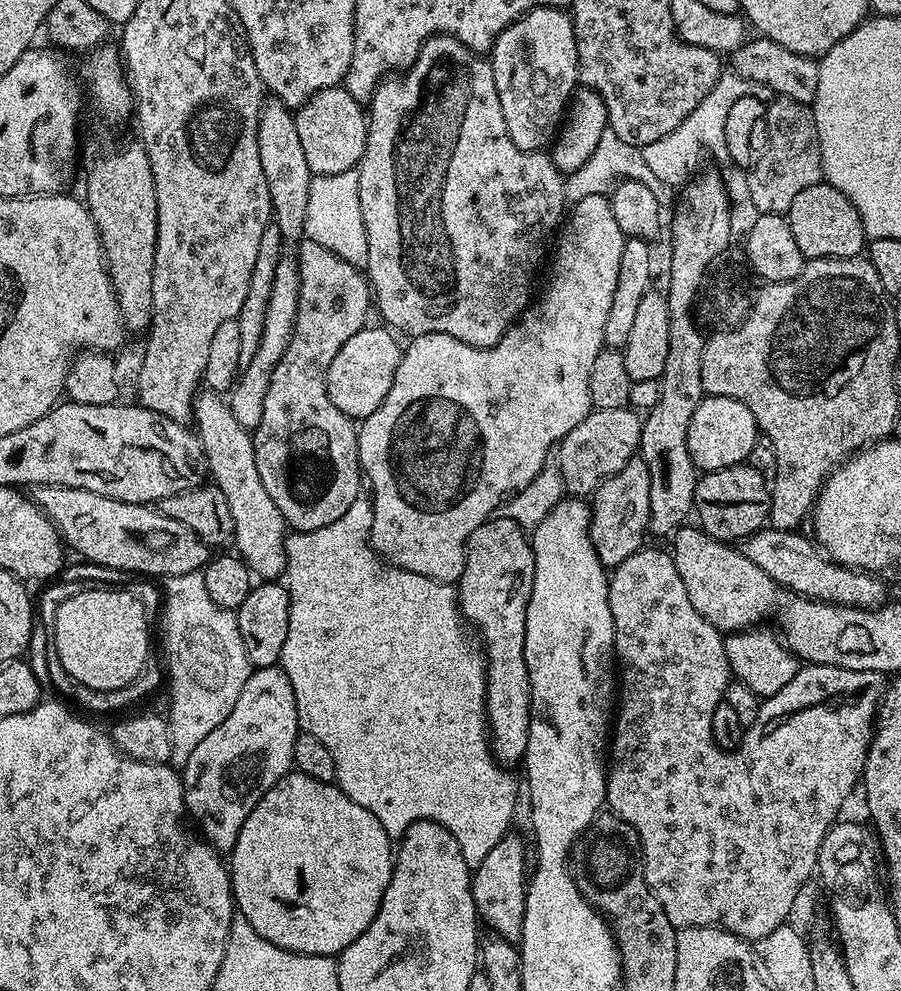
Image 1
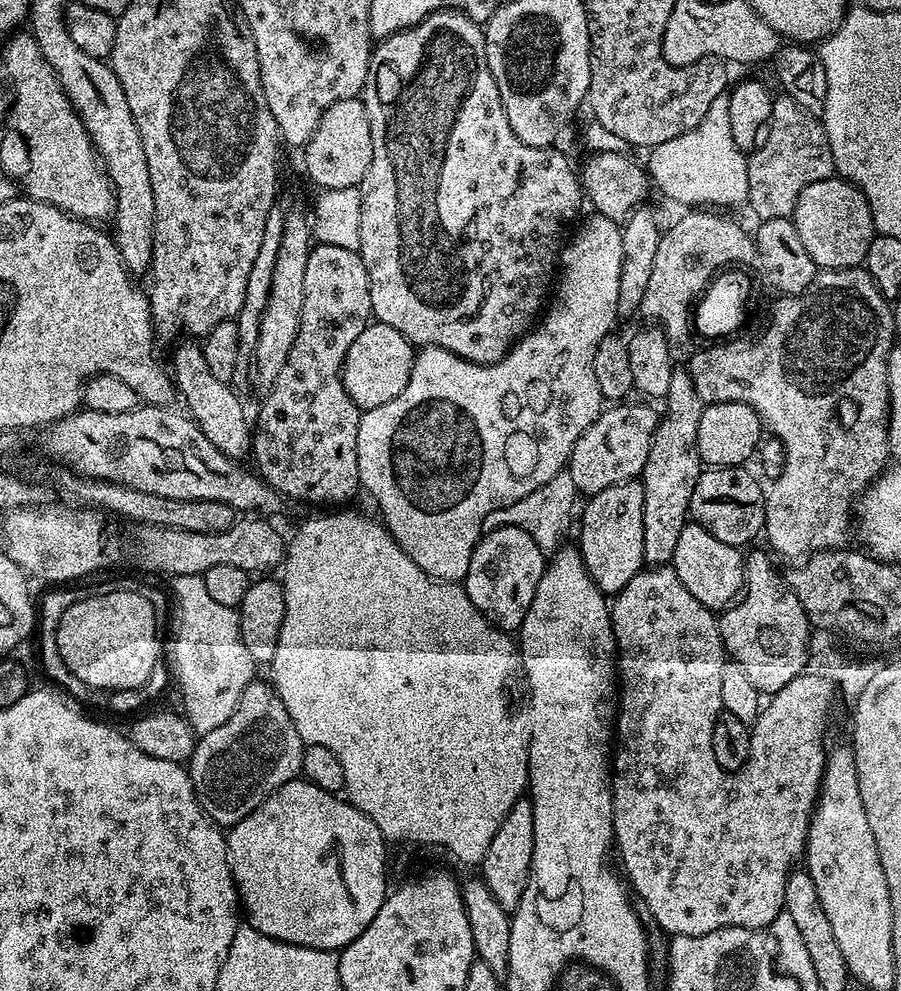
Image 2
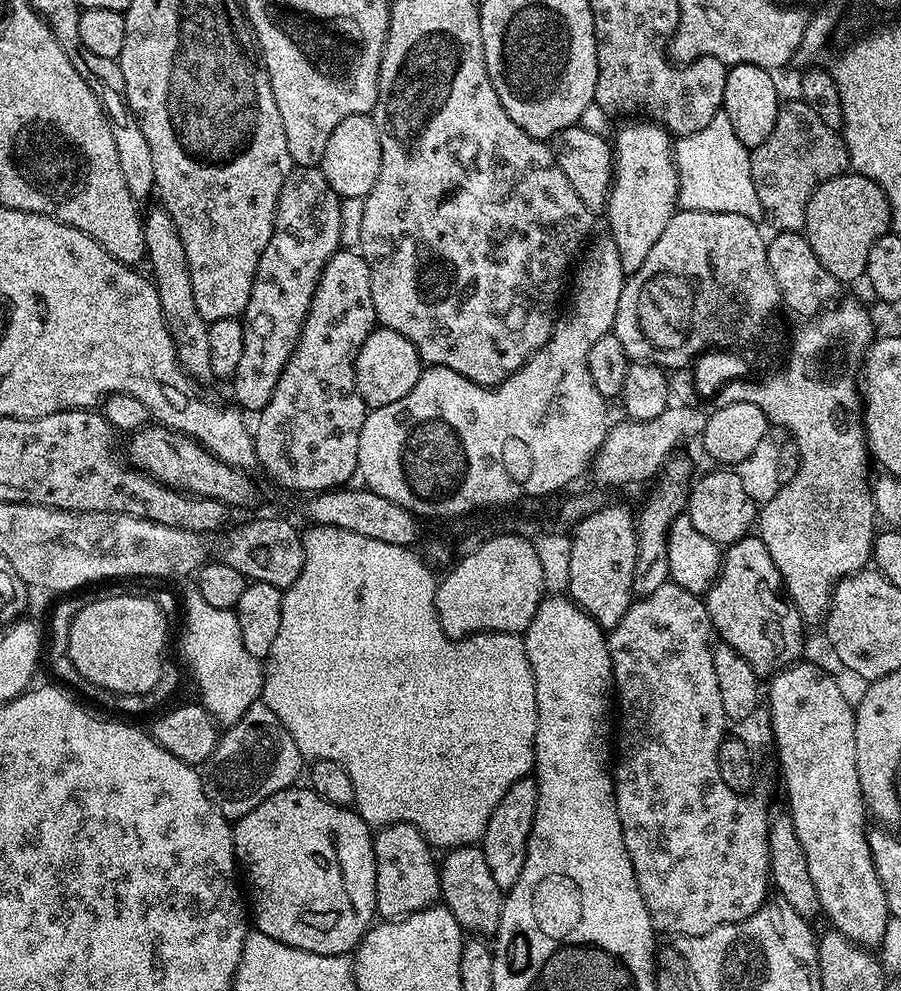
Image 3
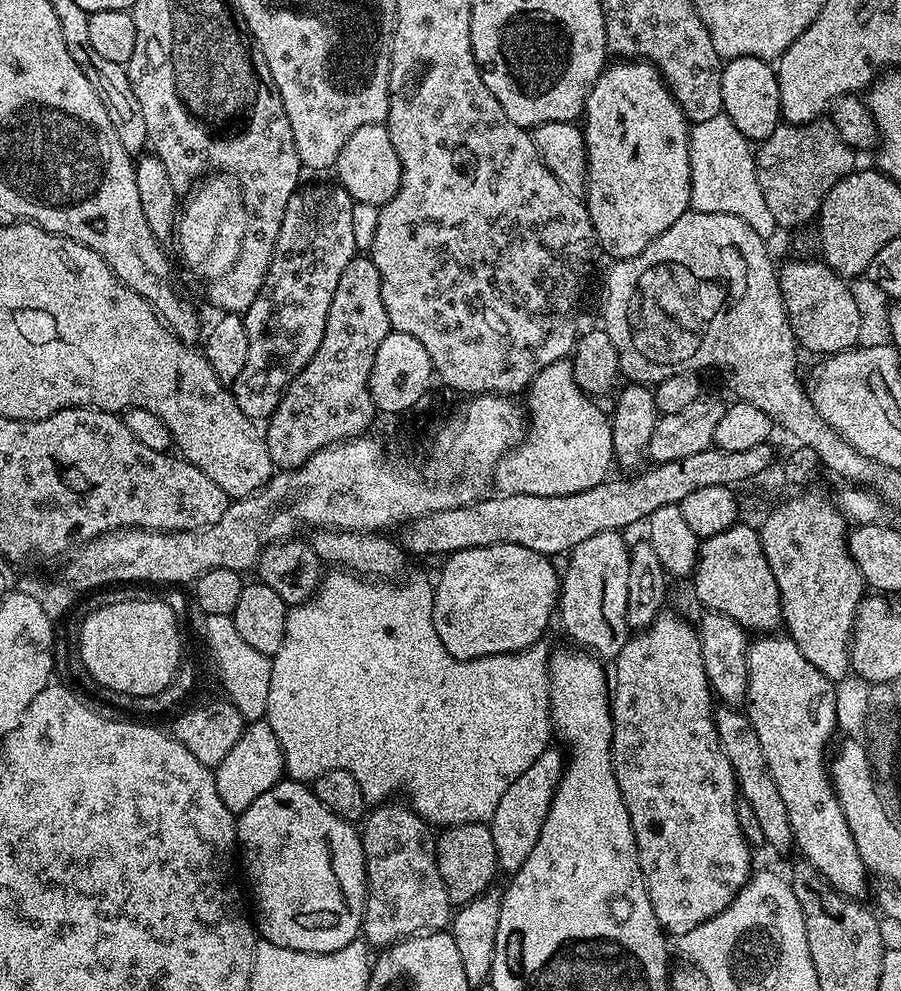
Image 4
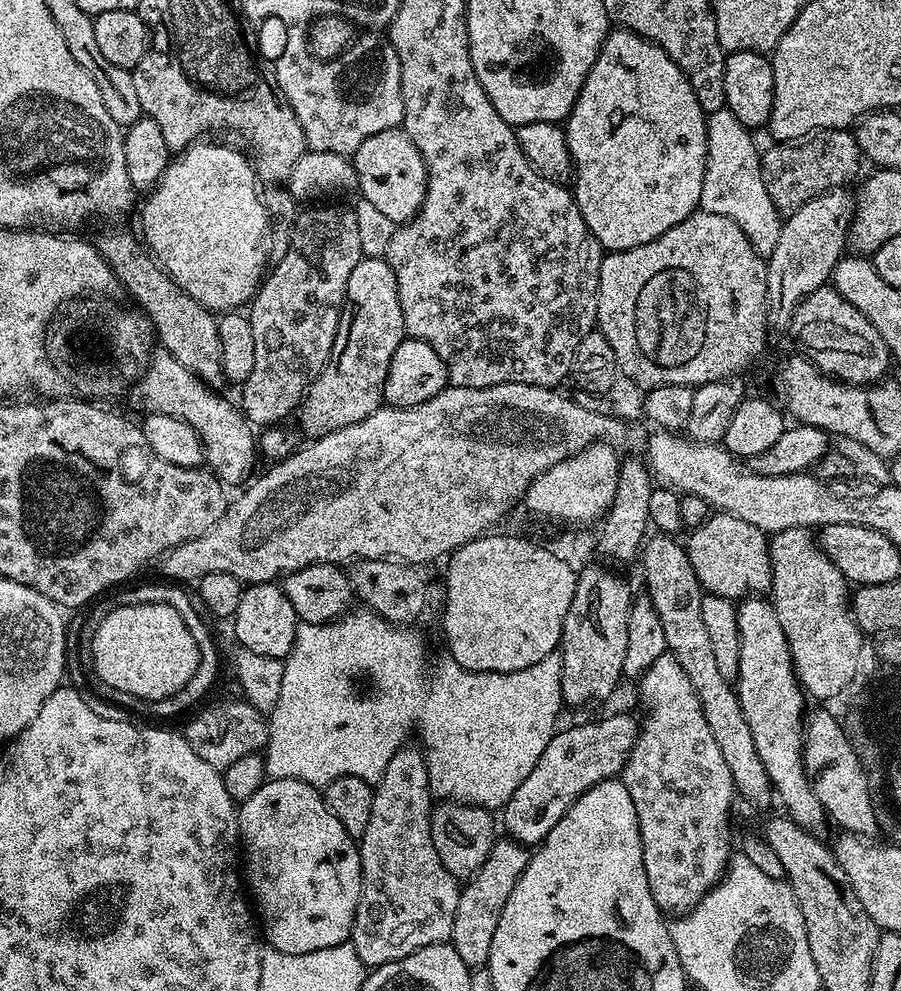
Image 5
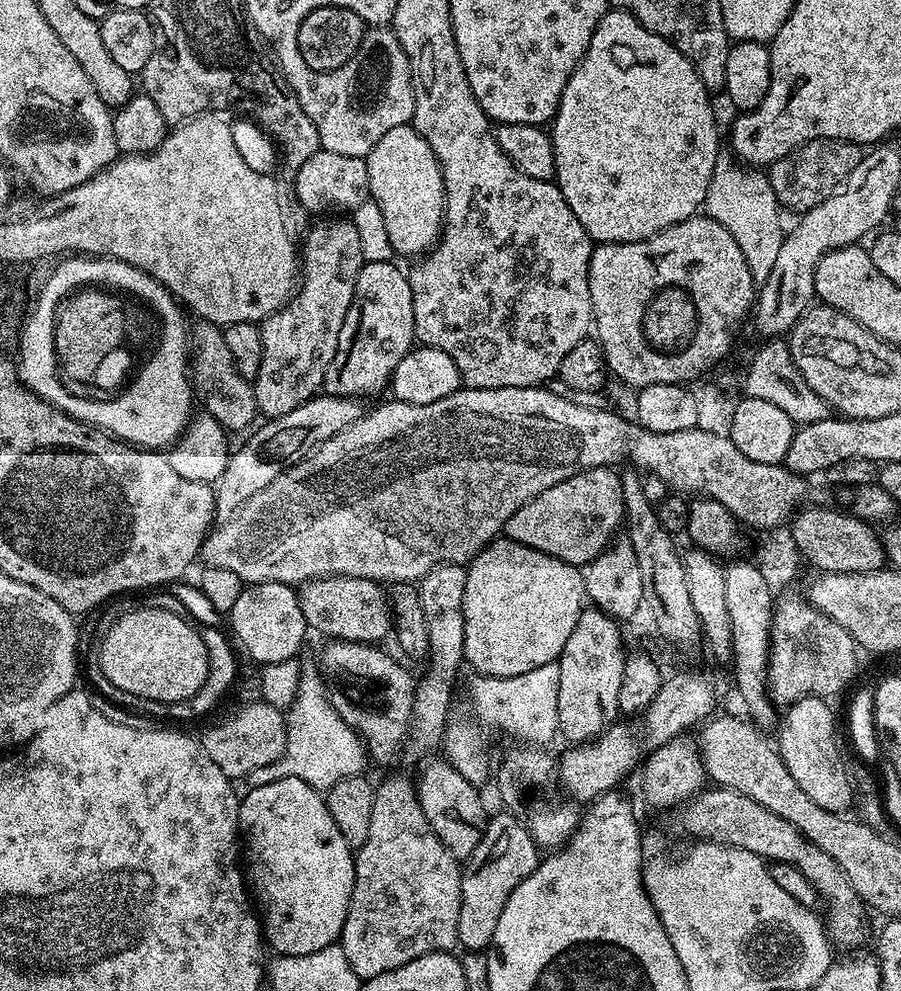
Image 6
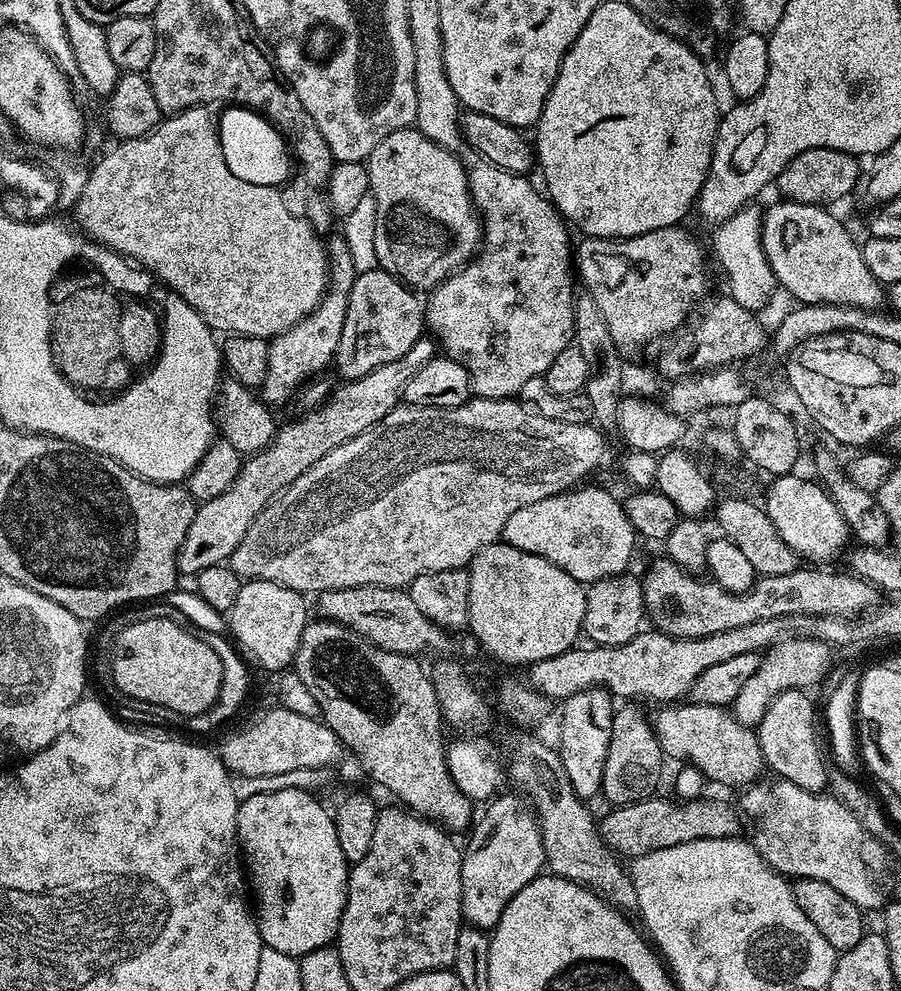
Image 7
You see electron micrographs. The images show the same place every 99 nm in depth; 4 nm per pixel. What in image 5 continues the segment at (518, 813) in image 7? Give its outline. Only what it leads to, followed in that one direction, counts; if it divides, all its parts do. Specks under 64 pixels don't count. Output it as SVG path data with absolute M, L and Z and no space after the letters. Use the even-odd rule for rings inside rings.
M497 839L486 862L482 862L480 869L468 877L461 887L450 943L454 950L458 950L458 958L466 962L469 970L487 965L490 945L494 942L494 930L498 927L498 918L502 918L502 910L506 906L506 898L510 898L510 890L518 886L518 878L522 878L522 870L526 870L529 855L529 849L523 844L517 844L515 840Z

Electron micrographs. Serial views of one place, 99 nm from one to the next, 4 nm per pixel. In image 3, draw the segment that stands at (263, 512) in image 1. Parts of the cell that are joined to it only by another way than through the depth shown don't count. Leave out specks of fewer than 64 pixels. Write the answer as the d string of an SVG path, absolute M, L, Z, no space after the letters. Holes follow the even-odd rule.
M153 206L142 216L144 225L144 251L146 264L152 267L150 279L158 290L158 302L162 302L162 314L172 335L174 350L182 370L197 385L204 386L213 379L210 370L209 321L198 314L198 302L194 302L194 286L190 282L190 270L186 262L186 252L182 250L182 240L174 226L174 220L166 209Z

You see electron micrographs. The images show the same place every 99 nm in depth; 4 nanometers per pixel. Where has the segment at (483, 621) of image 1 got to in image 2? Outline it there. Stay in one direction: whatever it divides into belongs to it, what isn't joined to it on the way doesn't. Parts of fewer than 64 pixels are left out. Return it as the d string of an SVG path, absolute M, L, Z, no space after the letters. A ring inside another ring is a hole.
M504 525L500 529L481 535L470 558L470 570L464 575L462 583L470 602L474 602L476 609L488 617L497 628L518 630L530 610L530 602L534 602L534 594L538 590L538 582L545 567L545 553L541 551L534 538L518 526Z

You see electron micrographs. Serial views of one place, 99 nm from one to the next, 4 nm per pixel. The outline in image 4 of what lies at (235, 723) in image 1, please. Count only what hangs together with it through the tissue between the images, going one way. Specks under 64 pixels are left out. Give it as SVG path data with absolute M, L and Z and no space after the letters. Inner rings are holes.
M267 719L253 720L245 727L243 734L234 742L234 750L222 758L222 762L214 769L218 798L226 802L226 806L234 814L239 814L258 798L258 794L266 794L285 775L284 755L278 738L274 738L274 730L270 730Z

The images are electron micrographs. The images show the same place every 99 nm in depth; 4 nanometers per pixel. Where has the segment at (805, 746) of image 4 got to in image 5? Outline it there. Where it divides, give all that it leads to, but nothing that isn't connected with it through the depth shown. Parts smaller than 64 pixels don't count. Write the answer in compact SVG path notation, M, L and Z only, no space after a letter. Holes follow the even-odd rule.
M753 594L739 601L738 634L740 635L740 661L738 674L734 681L736 696L740 699L742 714L746 714L746 722L750 722L750 734L754 734L754 747L758 749L758 758L762 758L762 766L766 766L766 774L772 783L773 793L785 804L787 815L798 826L809 830L820 830L826 824L822 802L814 794L808 775L804 772L804 733L806 731L806 712L804 716L804 700L806 693L800 686L800 680L792 665L790 646L786 642L786 634L782 634L782 622L778 622L778 614L767 599Z

